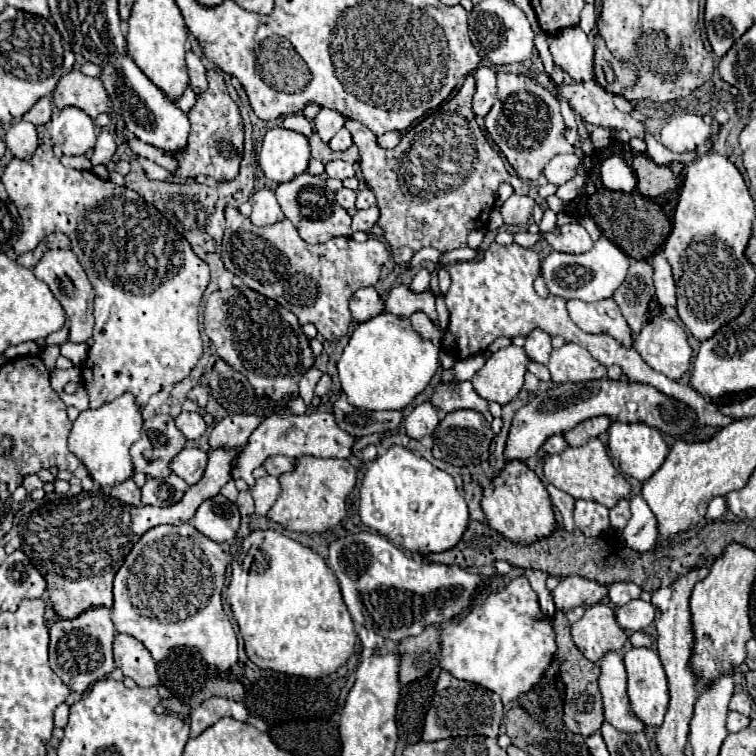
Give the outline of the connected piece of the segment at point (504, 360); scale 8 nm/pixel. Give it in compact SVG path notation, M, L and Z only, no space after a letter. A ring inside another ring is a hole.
M510 345L496 351L474 375L474 391L486 401L496 401L500 405L510 403L522 389L526 361L524 347Z

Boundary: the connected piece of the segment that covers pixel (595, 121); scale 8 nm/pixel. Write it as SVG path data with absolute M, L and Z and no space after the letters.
M526 69L526 71L522 71L522 75L530 75L530 79L536 79L536 81L538 81L542 87L546 87L558 101L560 101L560 99L566 99L566 101L570 103L570 107L572 107L584 121L588 121L588 123L592 123L592 125L596 125L596 127L602 125L602 127L606 127L606 129L626 129L632 137L638 137L638 139L644 141L648 127L646 127L642 121L632 119L628 113L618 111L616 105L614 105L614 101L612 101L614 95L612 95L612 93L606 93L596 81L590 81L590 83L572 83L572 85L562 83L562 85L558 85L558 83L554 83L552 77L550 77L548 73L544 73L544 71Z

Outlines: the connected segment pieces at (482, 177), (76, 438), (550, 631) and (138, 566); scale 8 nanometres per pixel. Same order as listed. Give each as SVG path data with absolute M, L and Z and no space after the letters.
M468 75L460 91L452 99L444 101L436 111L428 113L424 119L412 125L402 135L400 143L394 149L378 147L376 137L368 127L364 127L358 121L346 119L346 129L350 131L354 145L360 149L360 167L362 167L364 181L368 189L376 195L376 203L380 209L378 225L382 227L384 239L390 245L392 259L402 267L408 267L410 257L422 247L434 247L442 253L458 249L458 247L466 247L466 237L470 231L486 229L488 211L492 209L496 201L496 191L500 183L508 181L515 193L528 194L528 185L519 177L510 177L500 153L492 149L482 129L478 127L472 105L470 105L472 95L474 95L474 75Z
M126 393L114 399L112 403L102 405L100 409L82 411L70 431L68 447L84 463L94 483L98 483L100 487L112 487L132 477L132 461L128 449L132 447L134 441L140 439L140 429L142 415L138 411L134 397Z
M520 575L512 579L508 585L504 585L502 589L494 591L494 595L488 595L486 601L480 607L472 609L466 617L462 617L462 621L444 623L440 631L440 651L442 651L440 655L442 669L450 671L456 679L472 681L476 685L482 685L498 693L502 703L508 705L540 683L544 671L554 659L556 639L554 639L554 627L550 623L550 617L540 609L538 595L532 591L528 577Z
M190 523L152 527L142 535L142 539L138 539L130 555L126 557L124 565L116 573L114 607L112 607L112 623L116 631L128 633L138 641L142 641L144 647L152 653L156 663L160 663L170 649L184 645L198 649L202 659L208 665L218 667L219 673L230 670L238 661L238 642L236 633L232 631L230 619L226 617L220 603L226 565L228 555L222 551L220 543L204 537Z

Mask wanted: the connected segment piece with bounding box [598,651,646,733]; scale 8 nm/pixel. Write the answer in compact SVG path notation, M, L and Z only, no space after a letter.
M610 651L600 661L600 693L604 699L604 717L618 731L640 733L646 725L632 713L630 699L626 693L626 669L622 657L616 651Z

